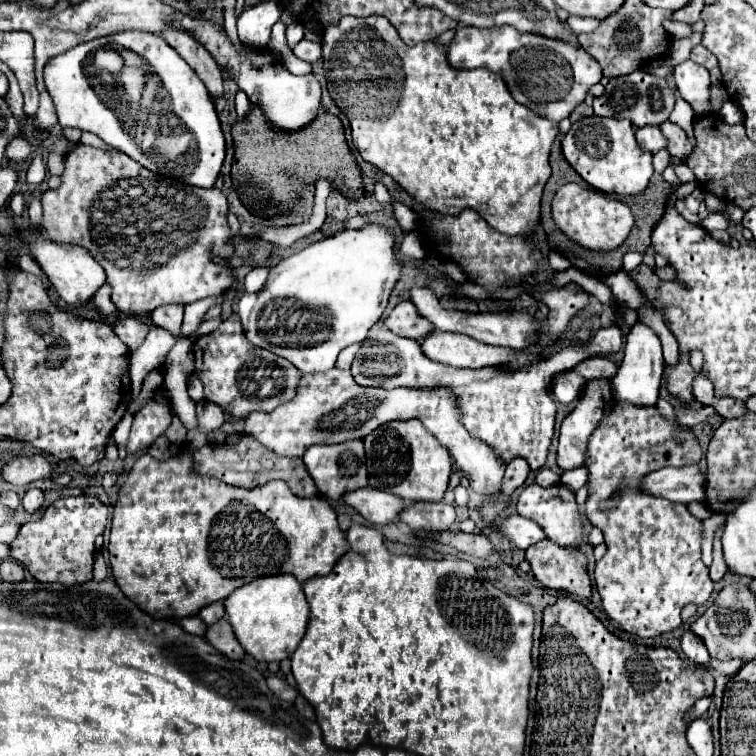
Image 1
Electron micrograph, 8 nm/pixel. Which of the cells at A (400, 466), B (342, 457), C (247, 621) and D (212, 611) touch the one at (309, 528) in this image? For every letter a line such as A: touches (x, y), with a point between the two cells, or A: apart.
A: apart
B: touches (326, 500)
C: touches (262, 577)
D: touches (207, 604)

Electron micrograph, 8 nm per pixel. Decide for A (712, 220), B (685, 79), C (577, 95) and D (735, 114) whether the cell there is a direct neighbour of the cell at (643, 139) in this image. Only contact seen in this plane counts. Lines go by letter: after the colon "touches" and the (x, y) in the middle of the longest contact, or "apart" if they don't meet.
A: apart
B: apart
C: apart
D: apart

